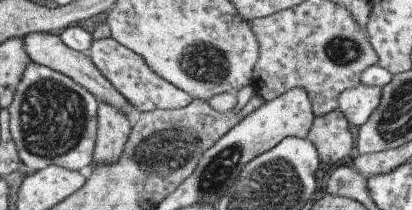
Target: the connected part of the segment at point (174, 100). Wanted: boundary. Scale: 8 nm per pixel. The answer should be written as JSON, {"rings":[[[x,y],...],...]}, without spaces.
{"rings":[[[100,39],[91,44],[89,59],[108,79],[108,82],[139,112],[153,111],[156,109],[179,109],[191,102],[192,98],[183,90],[172,86],[157,74],[154,74],[146,63],[135,52],[124,48],[114,39]]]}

